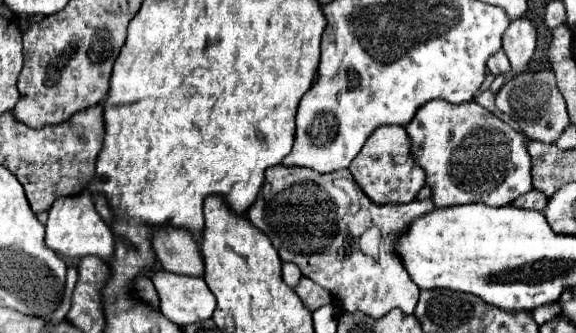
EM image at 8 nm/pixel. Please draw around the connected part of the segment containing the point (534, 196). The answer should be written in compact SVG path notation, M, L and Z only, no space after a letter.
M531 190L531 192L523 194L523 196L519 196L513 202L513 206L517 206L517 208L529 208L529 210L539 210L541 212L547 202L549 202L549 196L541 194L541 190Z

